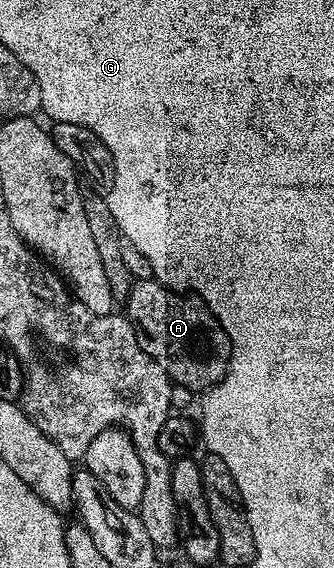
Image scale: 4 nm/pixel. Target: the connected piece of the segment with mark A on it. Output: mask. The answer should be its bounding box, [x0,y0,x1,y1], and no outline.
[124,280,230,391]

